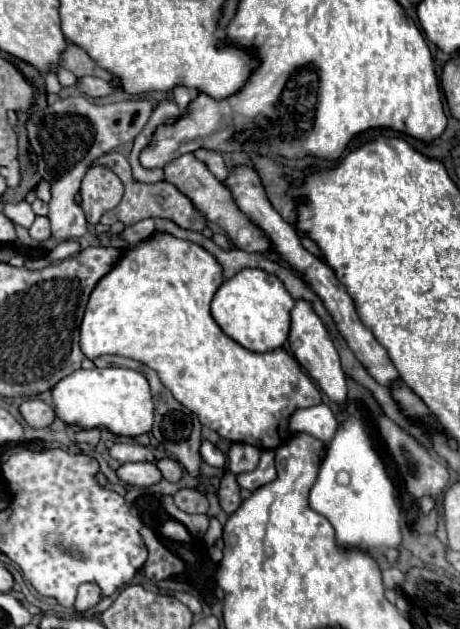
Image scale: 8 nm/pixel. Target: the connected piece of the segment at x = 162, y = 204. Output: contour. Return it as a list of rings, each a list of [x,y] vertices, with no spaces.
[[[105,153],[105,155],[97,157],[91,163],[91,167],[97,167],[97,165],[103,165],[103,167],[111,169],[125,185],[123,201],[111,211],[111,215],[113,215],[111,223],[113,221],[123,221],[125,225],[131,225],[131,223],[137,223],[137,221],[147,219],[147,217],[165,217],[165,219],[171,219],[173,223],[177,223],[181,229],[189,229],[189,231],[203,231],[207,227],[207,217],[173,183],[159,181],[159,183],[151,183],[149,185],[149,183],[141,183],[141,181],[133,179],[131,165],[129,165],[129,161],[121,153]]]

